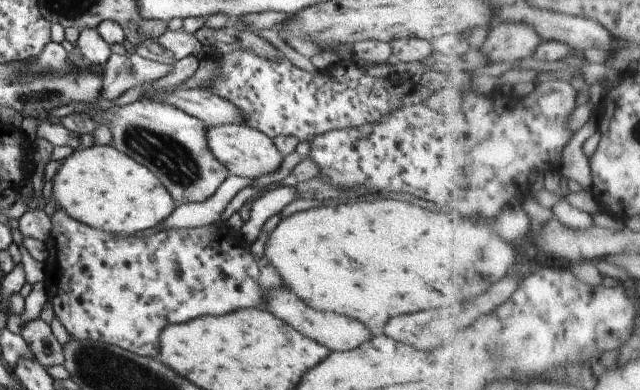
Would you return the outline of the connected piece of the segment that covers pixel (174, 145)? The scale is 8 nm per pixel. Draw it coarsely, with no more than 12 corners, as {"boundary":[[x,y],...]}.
{"boundary":[[161,102],[104,113],[112,148],[145,166],[174,205],[202,202],[230,174],[206,123]]}

